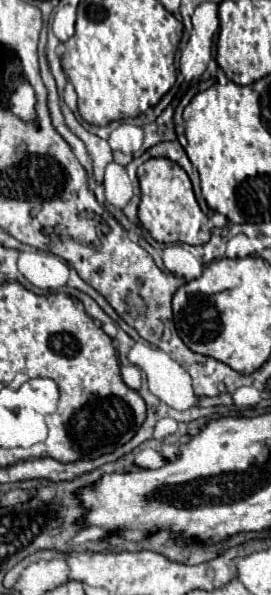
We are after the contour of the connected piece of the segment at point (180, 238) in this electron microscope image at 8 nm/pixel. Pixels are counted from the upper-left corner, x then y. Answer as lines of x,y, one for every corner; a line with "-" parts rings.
164,158
146,160
144,174
140,176
140,190
142,196
138,206
138,218
140,224
144,224
144,228
150,232
150,236
156,242
164,242
164,244
184,242
184,244
198,246
210,240
212,222
198,206
188,174
176,162

